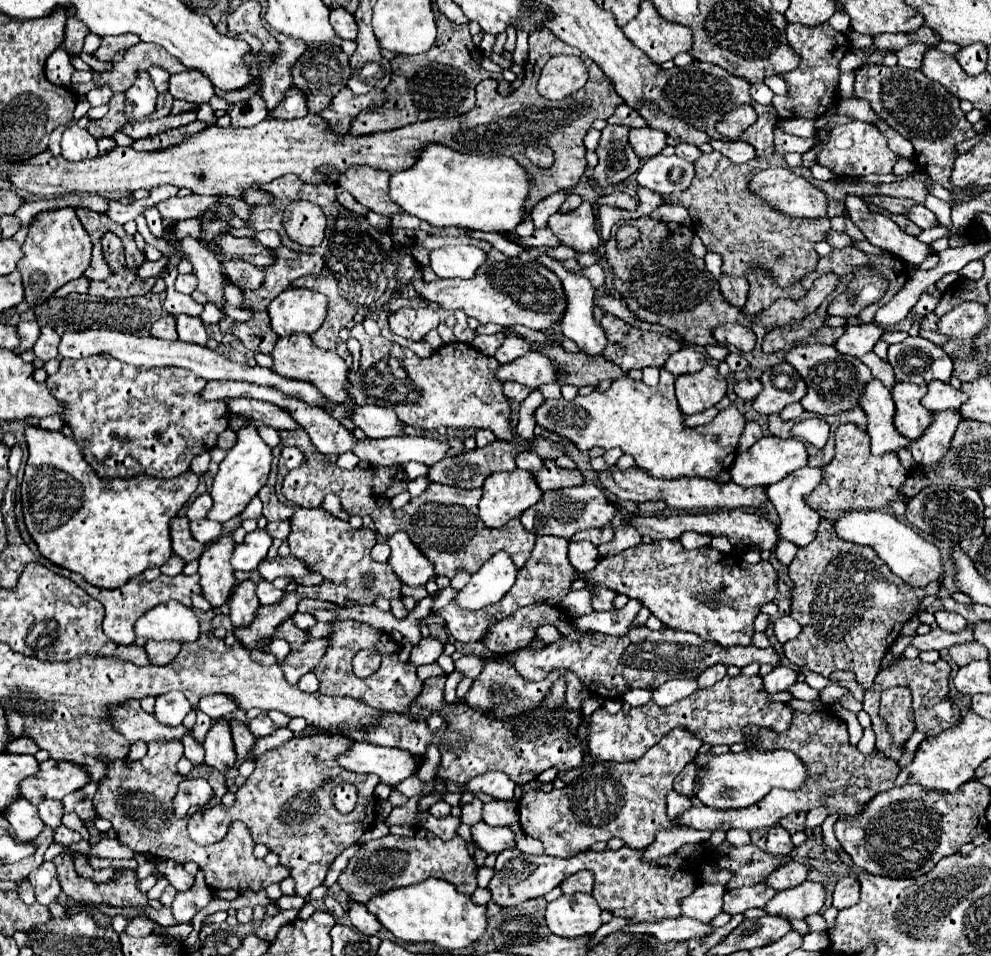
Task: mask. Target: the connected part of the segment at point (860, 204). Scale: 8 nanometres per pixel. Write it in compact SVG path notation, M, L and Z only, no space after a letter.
M853 194L845 196L845 208L853 224L865 234L865 238L873 246L893 252L895 256L903 258L905 262L911 262L913 266L923 264L933 254L929 244L923 244L917 238L905 234L889 216L871 212L863 198Z

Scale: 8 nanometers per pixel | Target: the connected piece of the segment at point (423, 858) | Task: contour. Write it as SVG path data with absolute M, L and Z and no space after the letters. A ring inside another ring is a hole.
M419 828L415 838L387 834L379 840L361 844L361 850L349 860L347 868L341 872L337 882L349 898L365 904L365 900L371 900L371 896L375 896L379 890L417 884L431 876L455 884L455 888L463 894L473 894L473 890L477 888L475 874L477 874L477 864L469 858L463 838L453 838L443 842L431 832Z

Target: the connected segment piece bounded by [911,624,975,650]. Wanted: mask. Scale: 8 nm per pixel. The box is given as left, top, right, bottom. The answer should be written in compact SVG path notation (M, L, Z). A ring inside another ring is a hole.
M967 624L967 628L957 634L935 628L925 636L913 636L911 644L917 650L941 650L941 648L951 648L955 644L965 644L965 642L973 642L973 640L975 640L973 638L973 624Z

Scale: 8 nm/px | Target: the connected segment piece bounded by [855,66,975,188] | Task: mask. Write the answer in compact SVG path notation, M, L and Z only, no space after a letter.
M863 66L857 70L855 96L865 98L891 128L909 138L915 146L919 168L925 170L933 182L949 188L955 144L975 136L973 126L965 120L965 112L959 108L959 100L953 94L935 80L929 80L921 70L909 70L903 66Z

